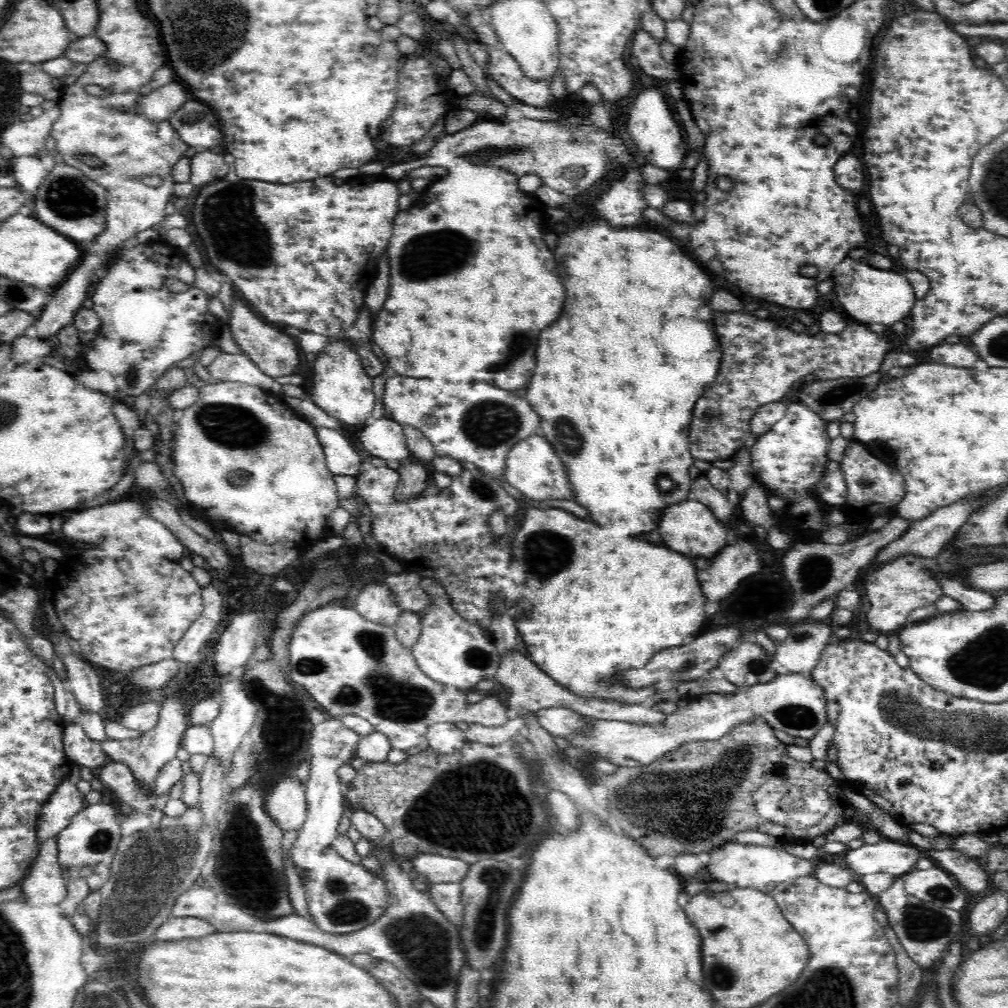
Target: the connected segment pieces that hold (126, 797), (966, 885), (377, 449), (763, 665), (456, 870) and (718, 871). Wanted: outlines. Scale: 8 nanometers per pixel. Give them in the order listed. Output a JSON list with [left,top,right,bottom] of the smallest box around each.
[[96,762,165,823],[920,848,991,893],[355,417,411,461],[717,642,778,688],[406,854,470,884],[707,840,815,892]]

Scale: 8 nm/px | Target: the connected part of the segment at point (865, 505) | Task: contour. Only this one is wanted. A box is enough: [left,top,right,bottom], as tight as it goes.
[840,440,906,524]

